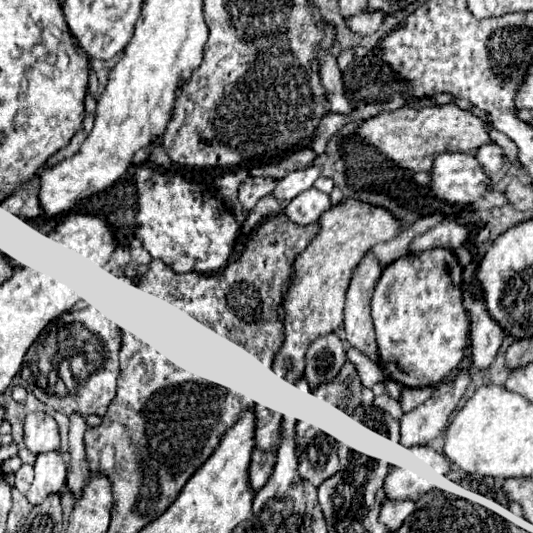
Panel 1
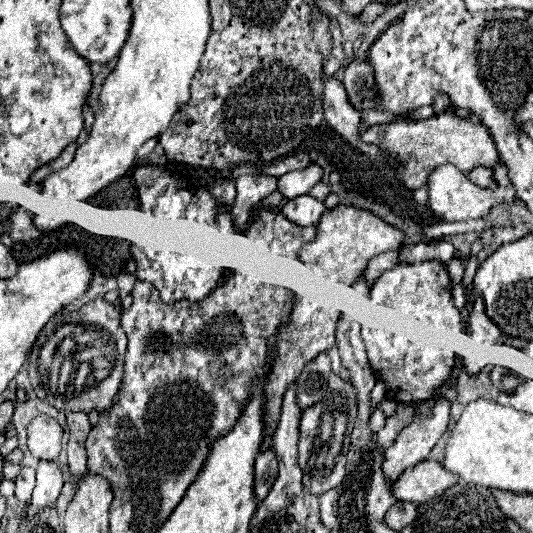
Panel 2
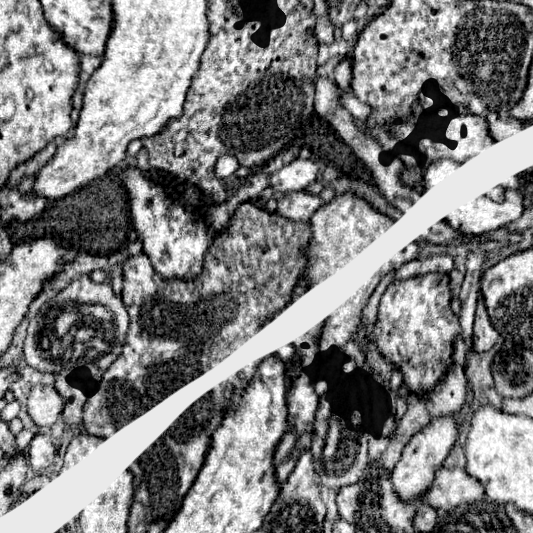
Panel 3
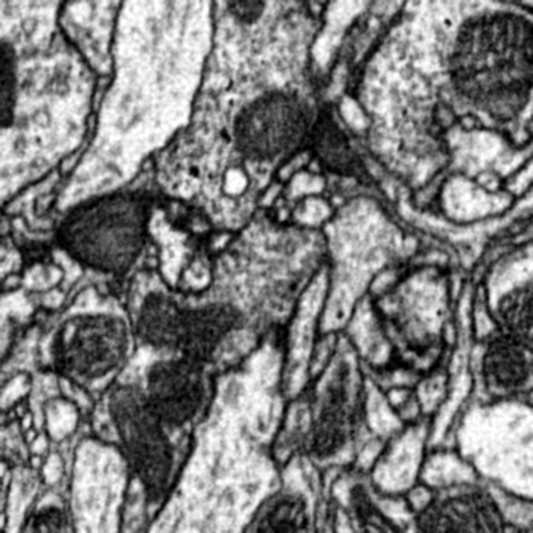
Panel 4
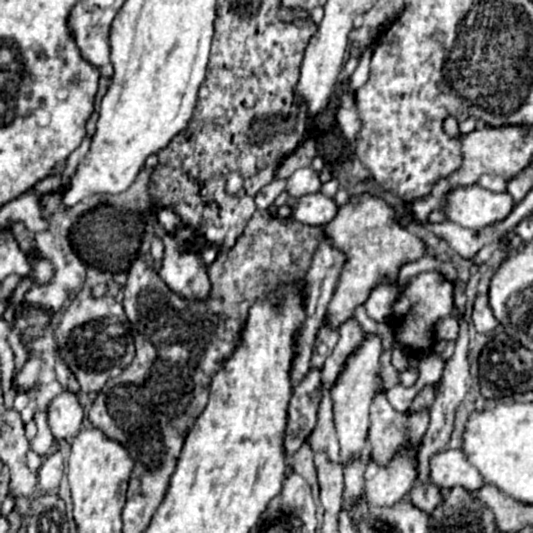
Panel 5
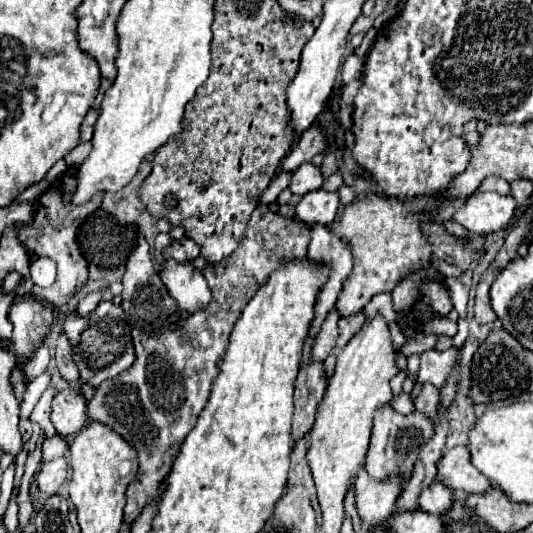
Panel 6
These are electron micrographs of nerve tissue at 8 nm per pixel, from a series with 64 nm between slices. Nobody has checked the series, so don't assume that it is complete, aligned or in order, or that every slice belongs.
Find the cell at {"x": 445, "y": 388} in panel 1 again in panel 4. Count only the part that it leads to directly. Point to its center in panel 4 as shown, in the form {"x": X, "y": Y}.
{"x": 396, "y": 472}

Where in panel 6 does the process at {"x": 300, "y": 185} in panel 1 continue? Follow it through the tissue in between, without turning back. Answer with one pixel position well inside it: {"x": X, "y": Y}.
{"x": 307, "y": 179}

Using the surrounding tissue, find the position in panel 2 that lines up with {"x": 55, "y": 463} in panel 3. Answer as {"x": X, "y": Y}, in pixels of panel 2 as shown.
{"x": 60, "y": 497}

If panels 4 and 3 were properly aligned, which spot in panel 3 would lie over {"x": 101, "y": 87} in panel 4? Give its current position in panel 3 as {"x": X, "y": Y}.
{"x": 89, "y": 70}

